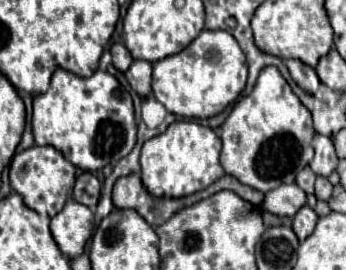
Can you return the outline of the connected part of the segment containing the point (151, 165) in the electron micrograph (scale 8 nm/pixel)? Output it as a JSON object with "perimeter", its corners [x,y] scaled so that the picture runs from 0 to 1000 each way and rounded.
{"perimeter":[[[512,444],[471,496],[419,526],[408,556],[408,667],[442,726],[523,733],[564,719],[650,644],[633,607],[633,563],[639,511],[604,467]]]}

